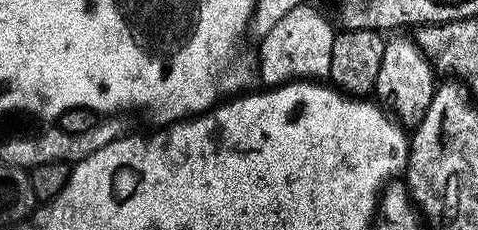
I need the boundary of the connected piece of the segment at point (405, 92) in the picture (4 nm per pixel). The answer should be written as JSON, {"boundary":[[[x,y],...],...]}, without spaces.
{"boundary":[[[402,34],[393,35],[392,37],[396,37],[389,39],[384,45],[382,70],[378,70],[374,96],[405,129],[411,130],[422,122],[422,118],[426,118],[426,110],[436,92],[438,76],[428,57],[416,45],[415,39],[408,37],[407,40],[398,35]]]}

